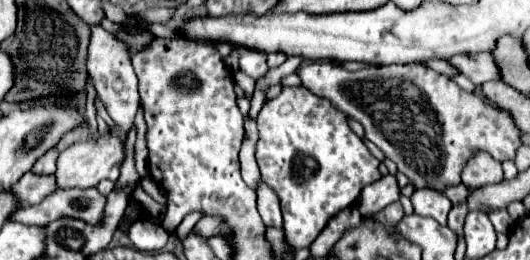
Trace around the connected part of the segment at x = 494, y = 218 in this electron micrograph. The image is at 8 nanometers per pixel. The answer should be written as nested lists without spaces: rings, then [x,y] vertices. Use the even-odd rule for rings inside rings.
[[[506,209],[492,211],[488,214],[488,217],[497,233],[507,233],[514,223]]]

